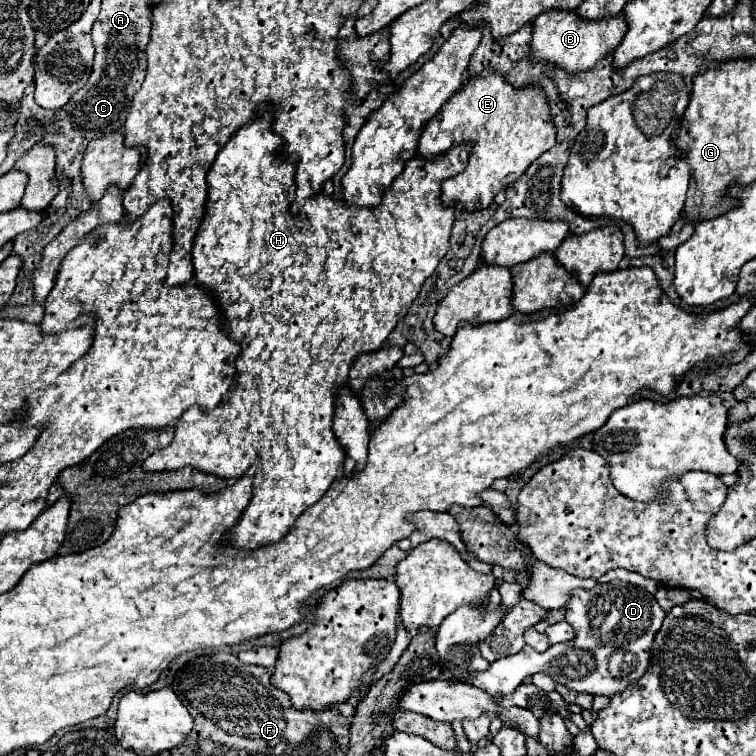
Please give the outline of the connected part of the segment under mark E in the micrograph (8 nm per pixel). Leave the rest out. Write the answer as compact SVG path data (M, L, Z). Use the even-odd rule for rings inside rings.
M484 69L478 77L470 77L462 85L458 95L448 99L448 103L444 103L444 107L440 107L440 111L428 123L428 127L424 127L420 143L418 143L418 153L426 159L434 159L436 155L448 151L448 147L454 147L454 145L460 145L466 141L474 143L470 159L468 159L468 167L460 175L450 177L442 183L442 201L444 203L452 203L452 201L462 203L464 209L476 211L476 209L488 207L494 201L494 197L498 195L498 191L502 191L510 183L514 183L528 169L528 165L534 159L538 159L544 151L548 151L556 143L556 127L550 121L550 109L548 109L544 91L534 85L512 87L496 69Z

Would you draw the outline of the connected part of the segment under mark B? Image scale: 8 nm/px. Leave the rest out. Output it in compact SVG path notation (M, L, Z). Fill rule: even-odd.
M548 11L548 15L538 15L534 19L532 57L536 61L558 65L568 73L580 73L606 57L606 53L620 43L626 29L628 21L624 15L616 15L616 19L602 19L600 23L584 23L582 19L576 19L576 11Z

